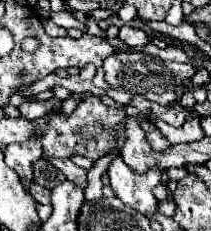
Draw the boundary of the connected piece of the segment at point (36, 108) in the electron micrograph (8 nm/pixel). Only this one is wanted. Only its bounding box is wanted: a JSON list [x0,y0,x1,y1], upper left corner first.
[19,97,62,121]

